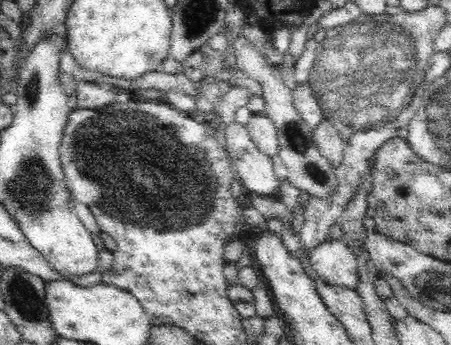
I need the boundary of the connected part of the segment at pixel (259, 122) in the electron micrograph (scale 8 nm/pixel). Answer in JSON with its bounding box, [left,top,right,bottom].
[246,114,279,160]

